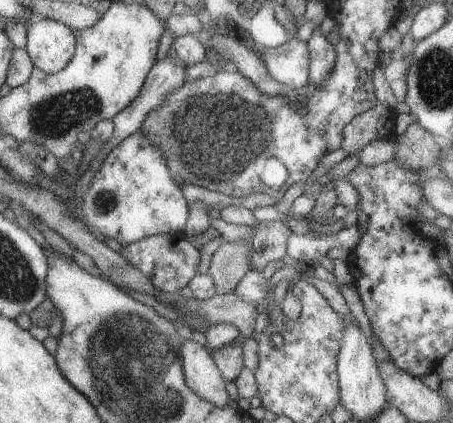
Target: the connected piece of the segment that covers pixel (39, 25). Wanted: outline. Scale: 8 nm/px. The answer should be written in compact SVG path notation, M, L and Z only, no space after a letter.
M37 17L29 21L27 46L34 67L46 74L56 74L73 59L76 52L75 32L58 21Z

